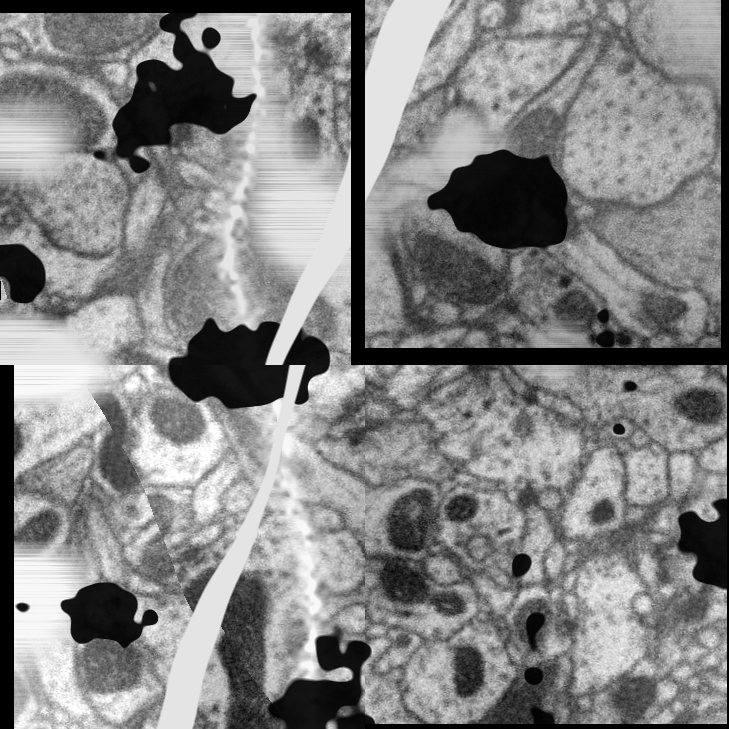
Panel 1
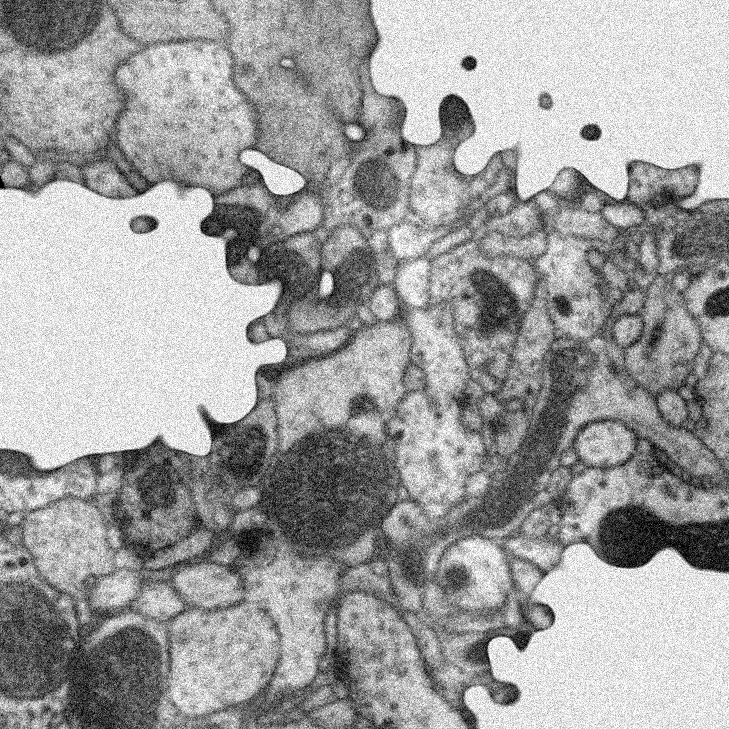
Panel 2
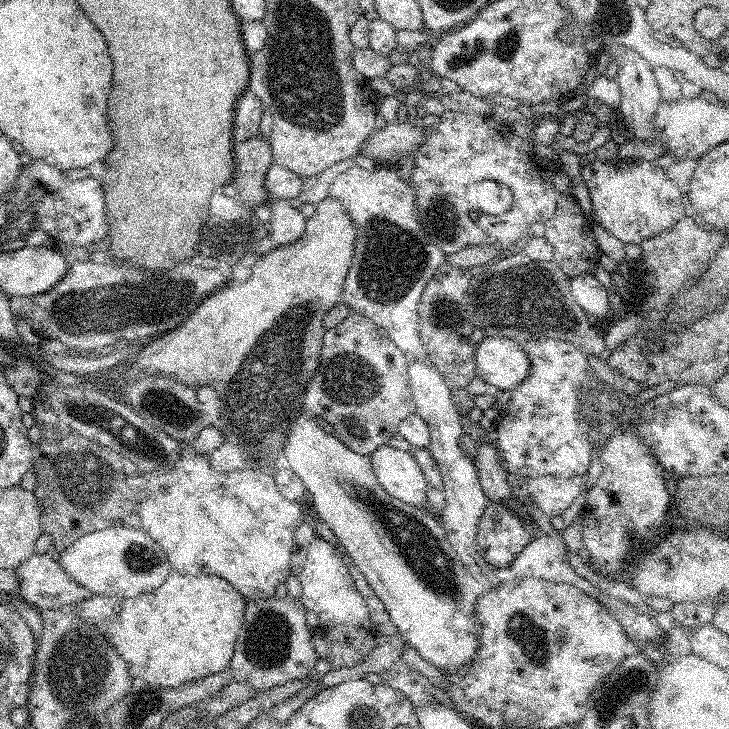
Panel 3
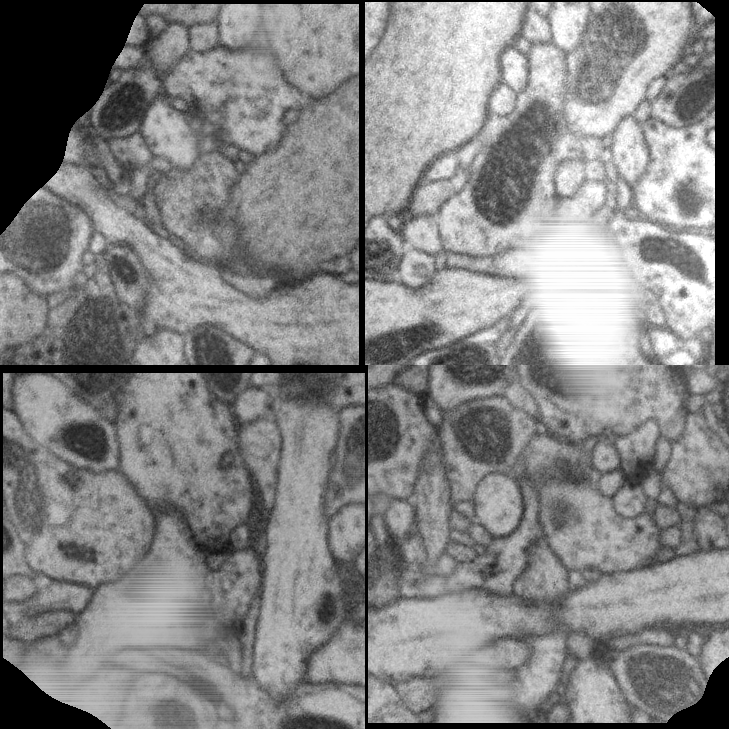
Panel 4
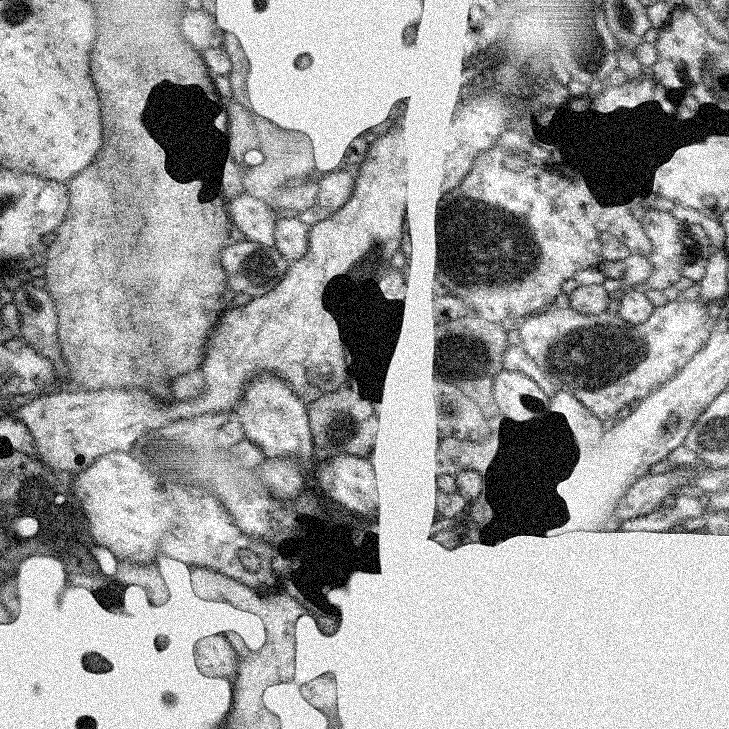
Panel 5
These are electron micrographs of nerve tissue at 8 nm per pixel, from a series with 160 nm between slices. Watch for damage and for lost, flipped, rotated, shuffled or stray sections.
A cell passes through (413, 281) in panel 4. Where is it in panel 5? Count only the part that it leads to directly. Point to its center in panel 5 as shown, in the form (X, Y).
(292, 237)

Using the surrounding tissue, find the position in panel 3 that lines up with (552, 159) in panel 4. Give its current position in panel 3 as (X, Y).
(325, 44)

